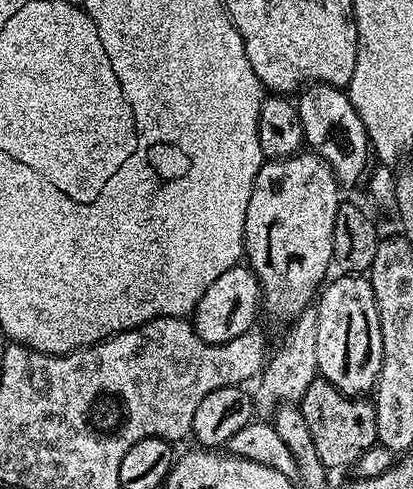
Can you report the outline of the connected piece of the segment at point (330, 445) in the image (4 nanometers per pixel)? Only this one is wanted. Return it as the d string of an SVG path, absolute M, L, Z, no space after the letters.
M317 377L298 400L298 406L302 417L306 417L314 449L318 449L318 457L325 469L351 468L360 460L364 451L377 446L376 408L367 398L343 395L327 379Z

